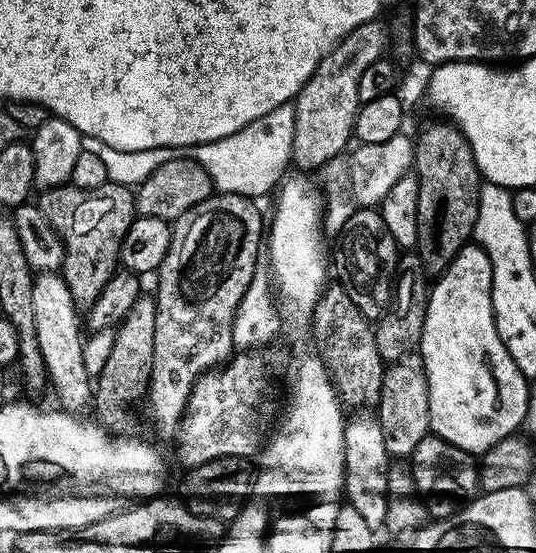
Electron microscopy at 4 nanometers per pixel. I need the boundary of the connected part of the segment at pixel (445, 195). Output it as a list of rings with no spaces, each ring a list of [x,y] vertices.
[[[452,122],[441,123],[445,124],[429,124],[415,136],[413,154],[419,182],[419,238],[415,251],[429,274],[444,272],[459,250],[473,240],[483,183],[475,154],[460,128]]]

